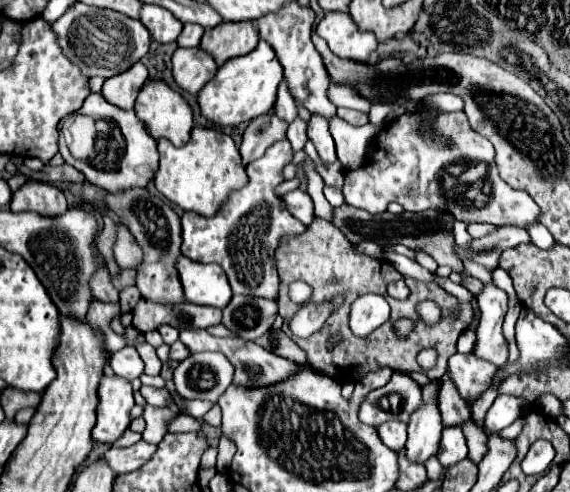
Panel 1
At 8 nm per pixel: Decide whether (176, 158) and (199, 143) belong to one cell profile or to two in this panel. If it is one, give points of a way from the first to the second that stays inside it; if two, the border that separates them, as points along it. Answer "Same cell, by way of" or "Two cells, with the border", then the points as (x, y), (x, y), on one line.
Same cell, by way of (188, 148)

